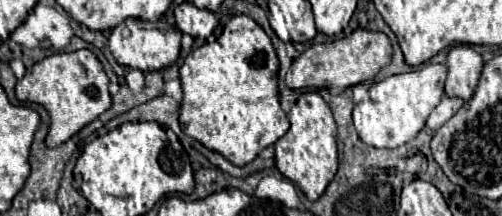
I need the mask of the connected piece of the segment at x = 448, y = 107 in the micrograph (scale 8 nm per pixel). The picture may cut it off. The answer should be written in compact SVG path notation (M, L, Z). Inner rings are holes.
M444 95L442 97L442 101L438 103L438 107L428 115L428 119L426 119L426 125L430 127L430 129L440 129L460 107L462 107L462 99L458 99L458 97L448 97L448 95Z

